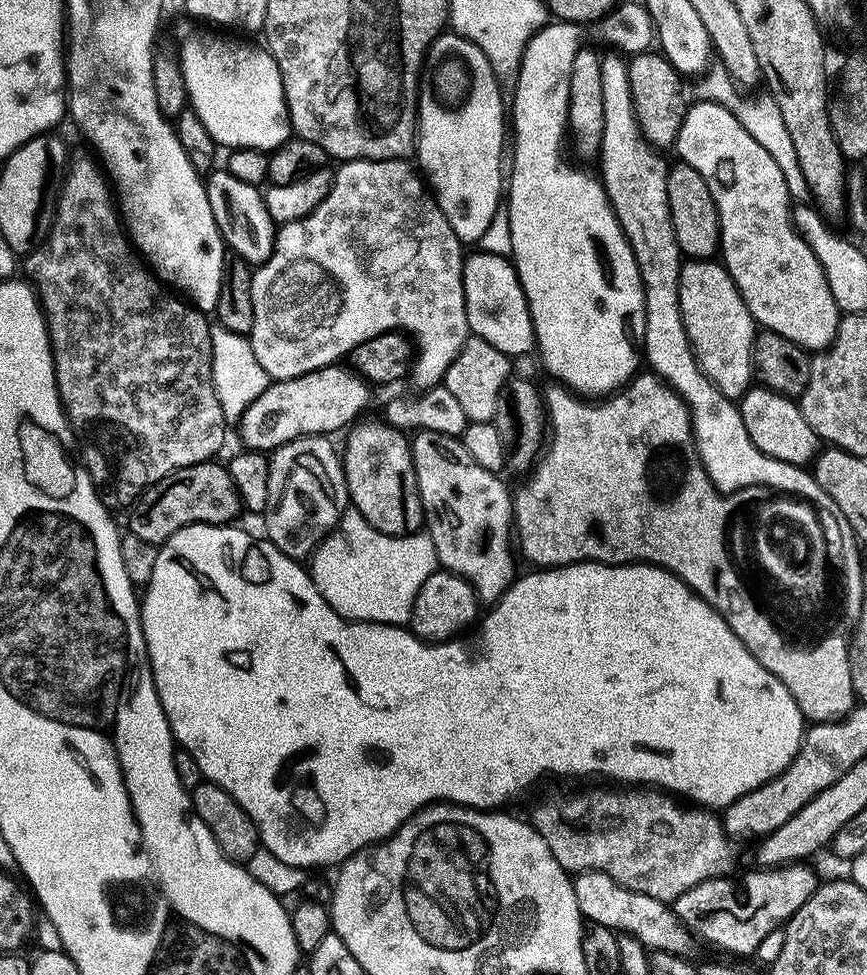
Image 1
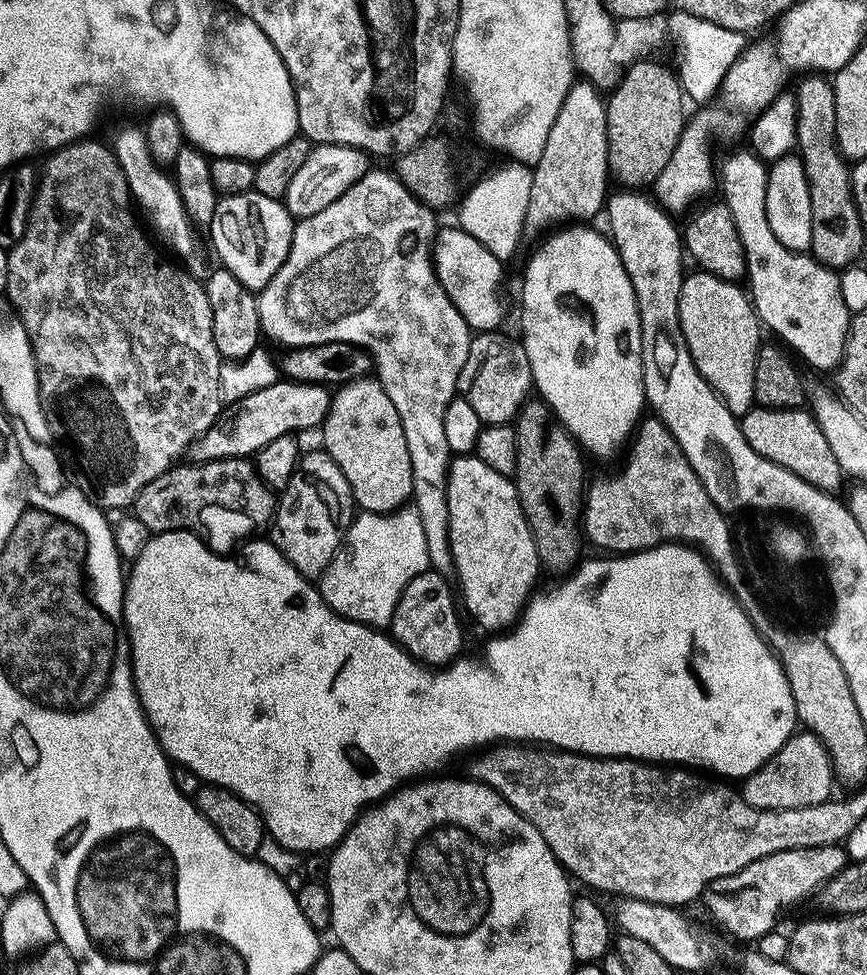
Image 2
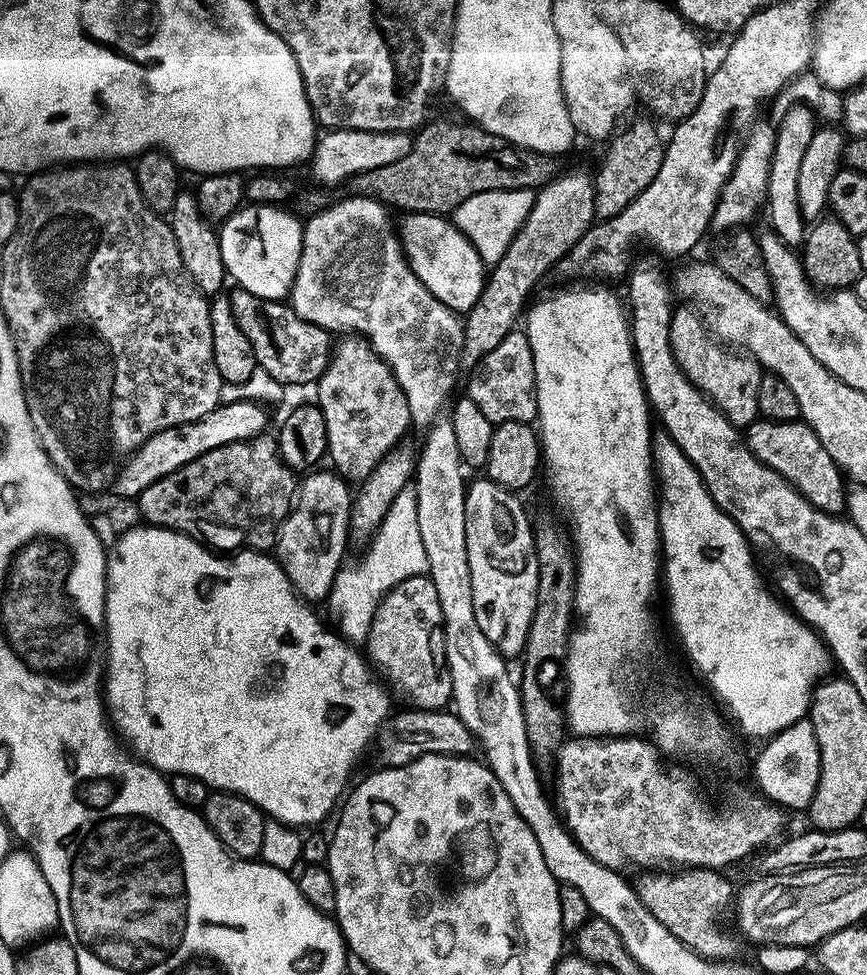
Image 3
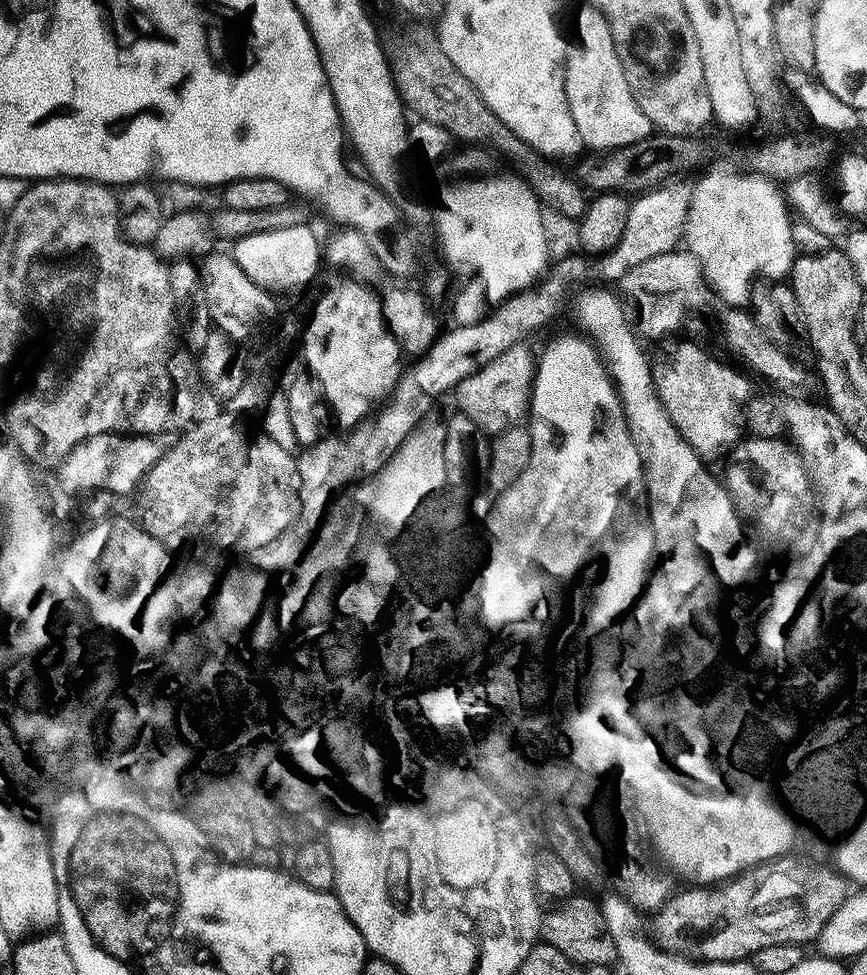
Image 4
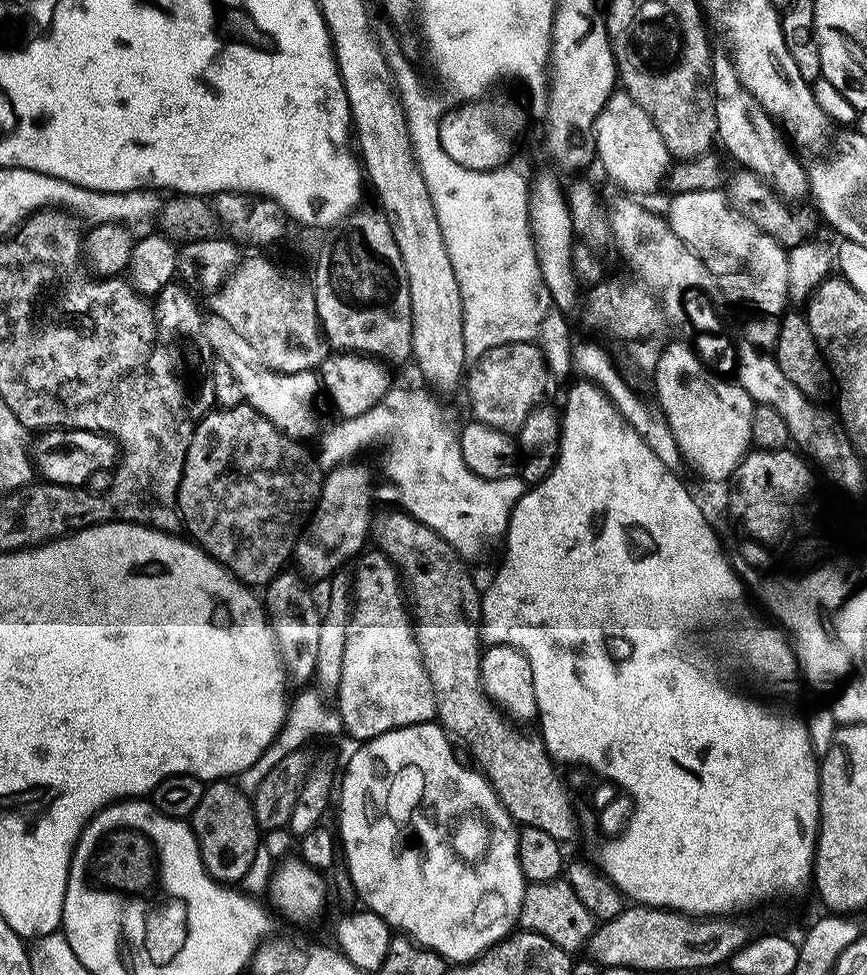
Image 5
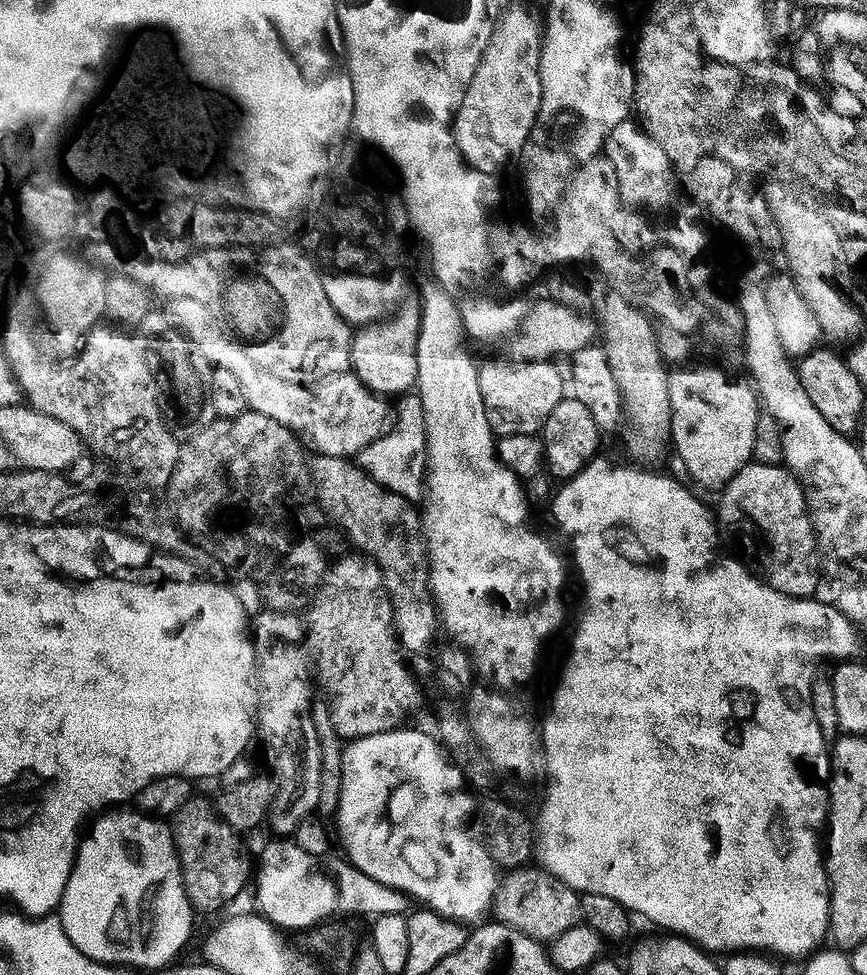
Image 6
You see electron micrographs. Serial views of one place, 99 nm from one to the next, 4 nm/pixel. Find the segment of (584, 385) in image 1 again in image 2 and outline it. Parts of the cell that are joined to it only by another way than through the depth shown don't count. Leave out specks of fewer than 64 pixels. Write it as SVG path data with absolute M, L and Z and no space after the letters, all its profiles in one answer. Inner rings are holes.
M568 226L557 236L549 235L549 240L529 262L524 272L522 343L528 351L532 382L539 399L552 409L558 409L560 423L589 457L601 456L608 460L625 451L646 412L644 363L640 357L642 326L634 286L626 274L626 266L622 266L615 244L603 231L595 232L590 227ZM563 396L576 401L559 408Z

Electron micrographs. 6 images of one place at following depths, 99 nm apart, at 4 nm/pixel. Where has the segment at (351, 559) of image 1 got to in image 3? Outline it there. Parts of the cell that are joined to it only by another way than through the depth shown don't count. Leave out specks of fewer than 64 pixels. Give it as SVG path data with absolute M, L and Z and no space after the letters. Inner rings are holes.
M410 486L402 490L402 494L398 494L384 524L371 538L367 547L368 553L357 564L349 563L341 568L326 601L335 631L353 646L367 645L376 610L395 588L411 576L423 576L428 572L426 546L422 542L422 530L418 526L418 498L415 487Z

